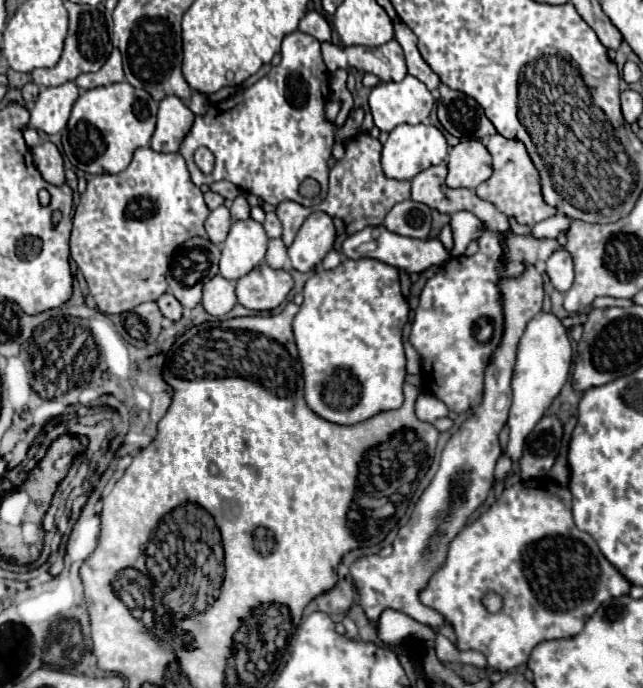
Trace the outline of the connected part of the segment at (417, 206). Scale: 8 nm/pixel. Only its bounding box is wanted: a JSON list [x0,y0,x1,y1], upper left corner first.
[383,199,431,239]

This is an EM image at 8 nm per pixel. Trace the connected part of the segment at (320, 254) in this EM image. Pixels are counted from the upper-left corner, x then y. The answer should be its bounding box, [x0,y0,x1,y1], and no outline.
[287,213,333,273]

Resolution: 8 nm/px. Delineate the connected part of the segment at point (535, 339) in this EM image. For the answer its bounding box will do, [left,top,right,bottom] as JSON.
[505,313,573,461]

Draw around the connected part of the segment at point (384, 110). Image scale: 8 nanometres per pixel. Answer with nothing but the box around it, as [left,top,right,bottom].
[369,75,433,133]

